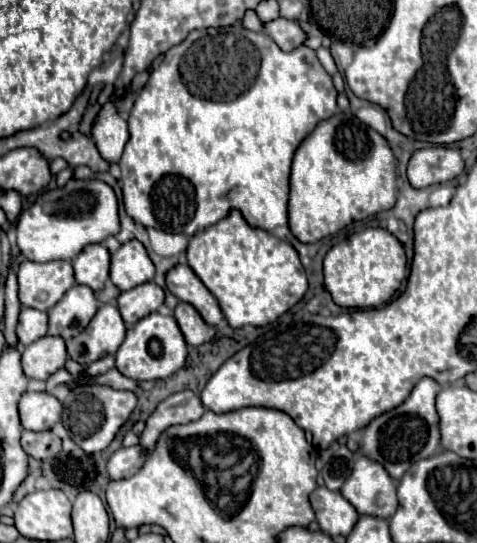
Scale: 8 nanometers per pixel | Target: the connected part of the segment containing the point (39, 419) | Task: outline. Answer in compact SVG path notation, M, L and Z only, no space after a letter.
M23 392L19 400L21 426L33 432L53 430L61 420L61 402L49 392Z

